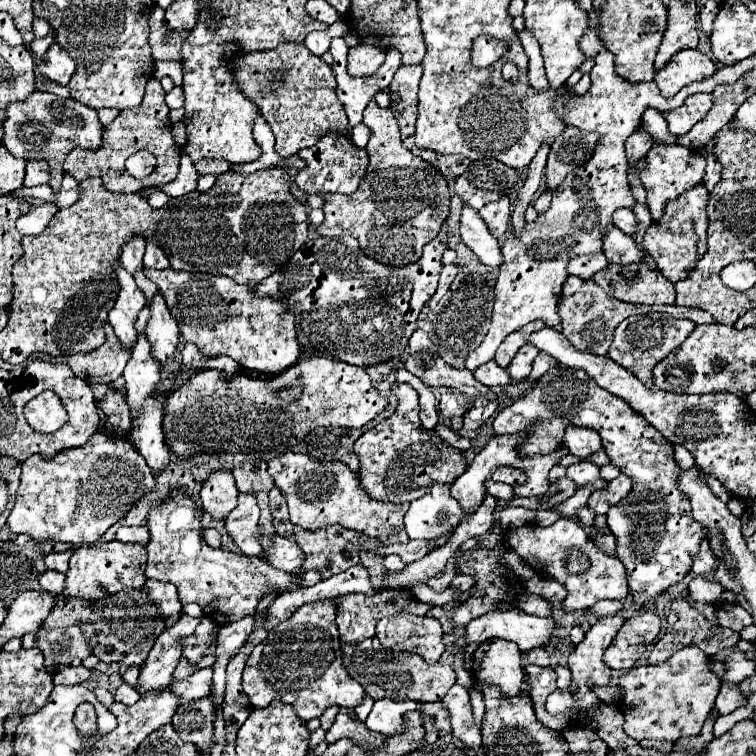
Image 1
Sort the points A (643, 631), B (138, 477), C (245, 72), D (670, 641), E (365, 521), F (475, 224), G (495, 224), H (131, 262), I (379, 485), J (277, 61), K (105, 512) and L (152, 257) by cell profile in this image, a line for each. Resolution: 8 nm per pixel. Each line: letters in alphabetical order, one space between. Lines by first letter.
A
B K
C J
D
E
F
G
H
I
L

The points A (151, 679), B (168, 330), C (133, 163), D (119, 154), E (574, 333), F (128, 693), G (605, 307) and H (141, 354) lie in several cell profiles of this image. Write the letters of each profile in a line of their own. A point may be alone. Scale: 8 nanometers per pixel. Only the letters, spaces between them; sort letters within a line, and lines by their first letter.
A
B
C
D
E G
F
H

